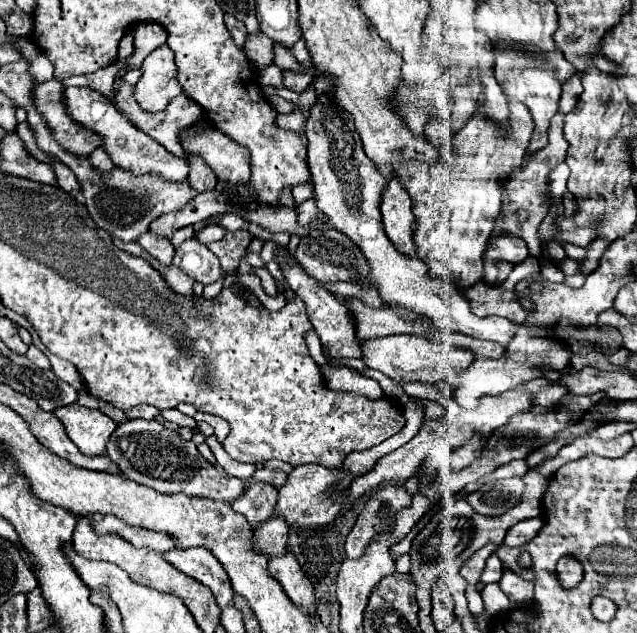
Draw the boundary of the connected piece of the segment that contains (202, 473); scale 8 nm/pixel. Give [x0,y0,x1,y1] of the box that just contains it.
[107,419,245,501]

